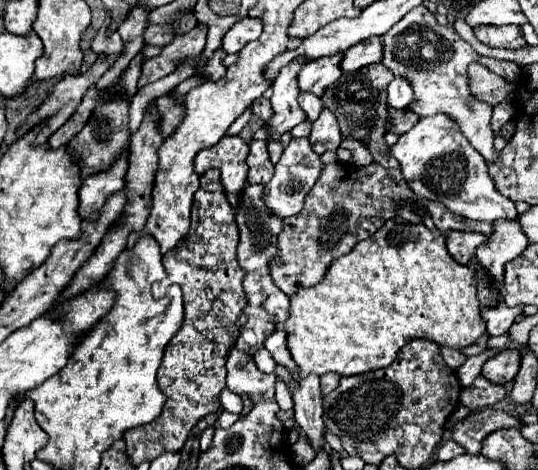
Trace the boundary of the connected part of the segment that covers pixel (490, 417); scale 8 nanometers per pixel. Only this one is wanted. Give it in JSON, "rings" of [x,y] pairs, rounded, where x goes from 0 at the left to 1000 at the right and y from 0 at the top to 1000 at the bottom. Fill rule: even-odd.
{"rings":[[[898,868],[890,877],[872,881],[861,898],[846,902],[842,936],[857,945],[872,966],[887,966],[894,957],[894,940],[909,919],[961,906],[965,894],[950,881],[920,868]]]}

